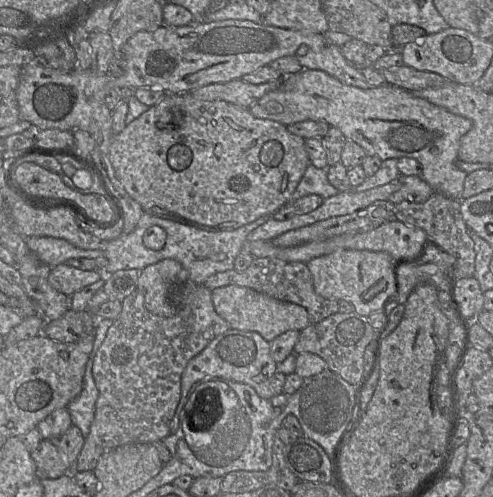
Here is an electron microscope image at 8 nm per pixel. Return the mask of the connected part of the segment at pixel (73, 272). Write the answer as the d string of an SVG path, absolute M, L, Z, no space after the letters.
M66 263L52 267L48 276L49 284L67 296L102 279L102 272L81 270Z

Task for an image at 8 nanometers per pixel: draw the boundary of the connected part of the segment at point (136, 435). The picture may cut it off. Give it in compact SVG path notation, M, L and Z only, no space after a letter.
M185 281L171 290L175 314L160 317L145 308L144 294L136 289L122 300L122 311L112 322L106 337L93 358L92 375L99 395L94 418L74 471L93 471L100 456L108 450L129 443L158 443L172 434L172 421L181 397L181 376L188 362L216 336L230 329L214 310L211 291L201 284Z

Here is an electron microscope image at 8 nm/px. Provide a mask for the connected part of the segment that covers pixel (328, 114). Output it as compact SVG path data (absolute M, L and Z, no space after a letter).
M302 69L284 77L278 88L263 95L248 110L255 118L276 121L284 126L307 120L324 121L329 126L338 128L347 140L360 145L367 156L378 157L382 161L401 157L413 158L421 164L421 177L435 192L461 200L467 173L456 166L456 161L460 140L472 128L472 121L432 104L409 90L388 83L362 89L347 85L324 71Z

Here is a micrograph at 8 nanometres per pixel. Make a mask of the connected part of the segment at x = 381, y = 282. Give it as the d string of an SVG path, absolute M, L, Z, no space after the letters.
M343 249L314 258L306 266L318 295L325 299L348 301L353 304L357 314L365 317L382 309L386 312L397 291L396 263L385 252Z

